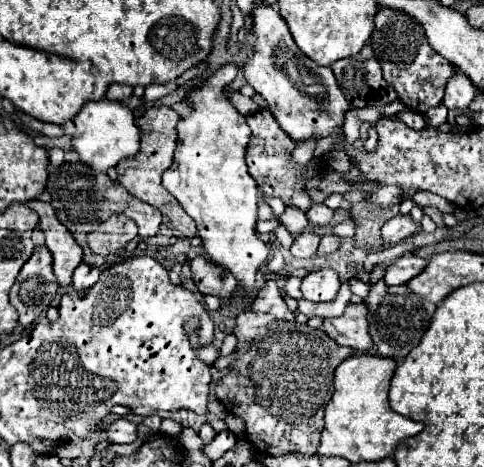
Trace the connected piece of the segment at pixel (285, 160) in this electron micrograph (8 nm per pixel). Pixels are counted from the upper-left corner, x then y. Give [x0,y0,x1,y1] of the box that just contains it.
[246,108,322,210]

